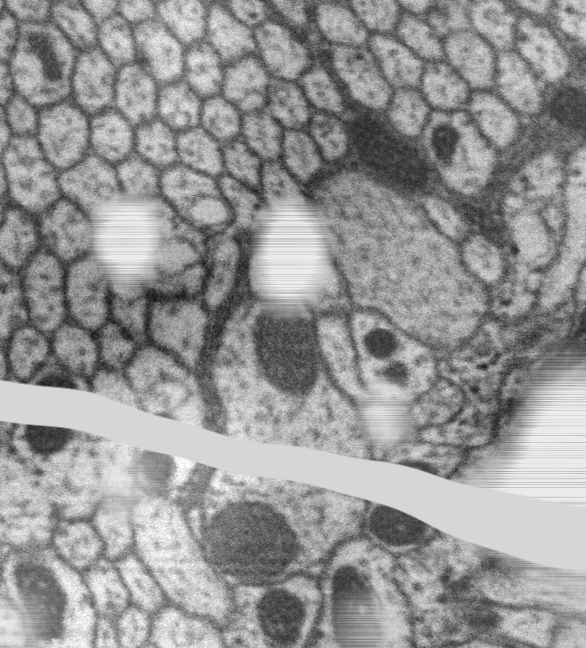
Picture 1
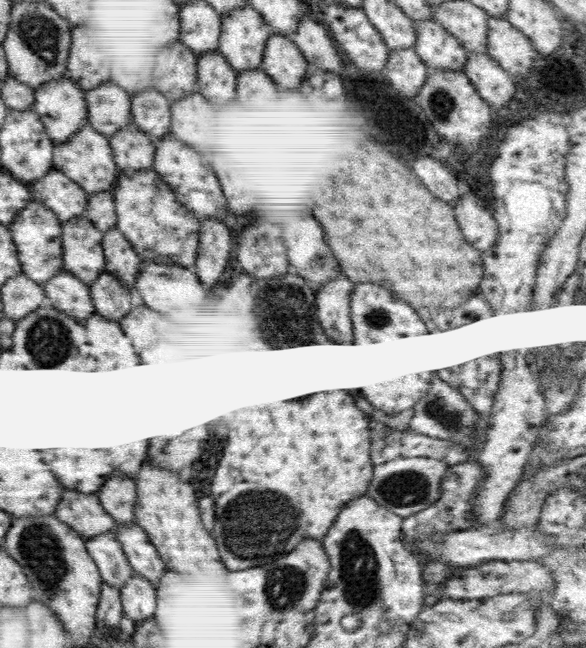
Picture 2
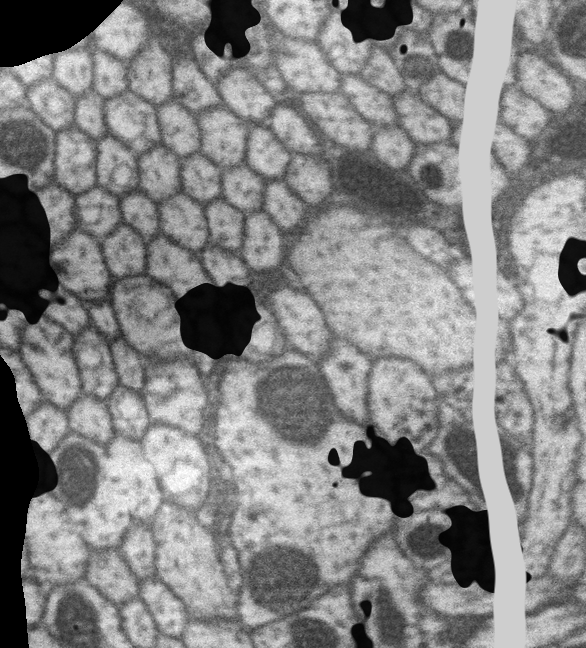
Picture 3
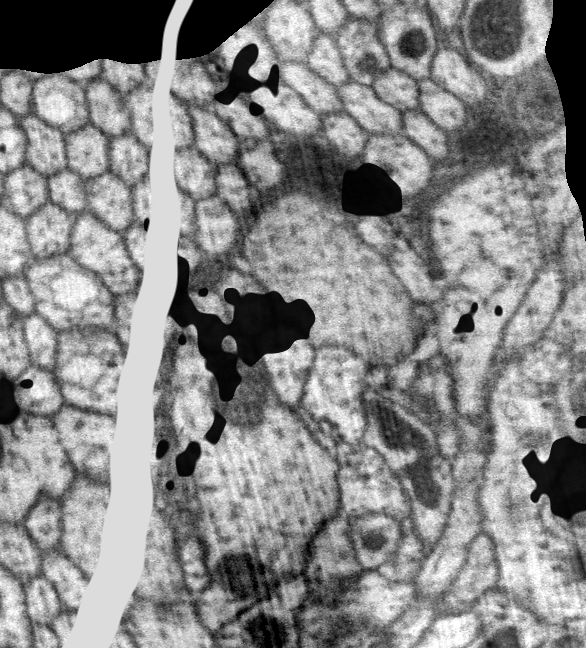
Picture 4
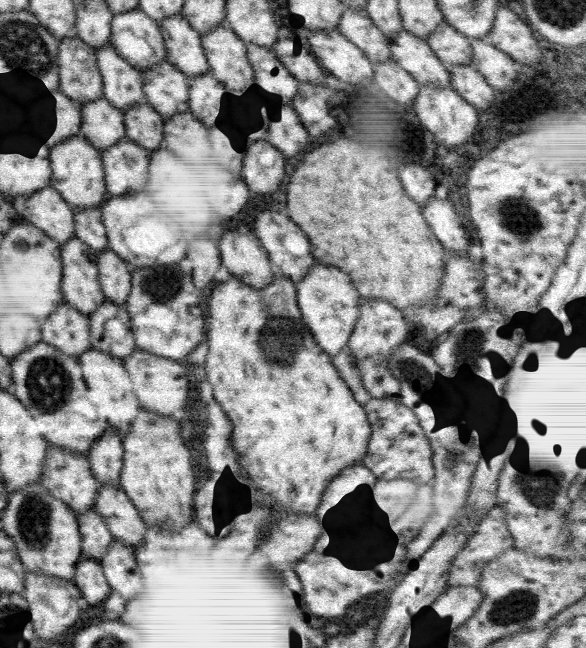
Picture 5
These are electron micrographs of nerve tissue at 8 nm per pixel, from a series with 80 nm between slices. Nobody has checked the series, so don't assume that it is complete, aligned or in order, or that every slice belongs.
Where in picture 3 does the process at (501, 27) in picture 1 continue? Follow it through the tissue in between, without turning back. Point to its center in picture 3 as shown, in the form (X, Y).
(457, 43)

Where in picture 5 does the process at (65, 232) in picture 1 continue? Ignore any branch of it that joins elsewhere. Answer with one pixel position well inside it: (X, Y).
(46, 210)

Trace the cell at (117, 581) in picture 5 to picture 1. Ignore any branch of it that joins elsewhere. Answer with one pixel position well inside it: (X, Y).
(131, 628)

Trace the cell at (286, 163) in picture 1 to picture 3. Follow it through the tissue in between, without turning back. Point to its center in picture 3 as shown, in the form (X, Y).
(285, 208)

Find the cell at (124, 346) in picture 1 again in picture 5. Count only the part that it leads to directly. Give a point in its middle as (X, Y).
(110, 330)

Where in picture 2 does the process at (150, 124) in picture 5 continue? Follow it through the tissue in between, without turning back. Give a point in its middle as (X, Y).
(150, 111)

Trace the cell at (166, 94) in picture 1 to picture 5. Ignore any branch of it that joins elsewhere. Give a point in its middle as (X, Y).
(168, 92)

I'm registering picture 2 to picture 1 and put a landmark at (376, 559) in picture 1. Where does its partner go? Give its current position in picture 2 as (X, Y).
(383, 523)

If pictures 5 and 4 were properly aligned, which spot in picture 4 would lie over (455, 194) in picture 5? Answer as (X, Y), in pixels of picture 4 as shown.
(411, 229)

